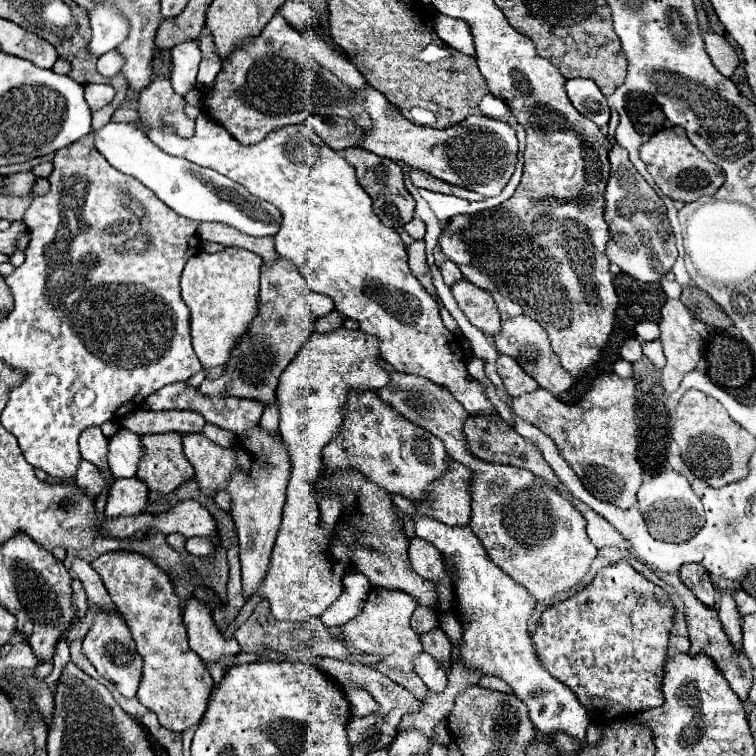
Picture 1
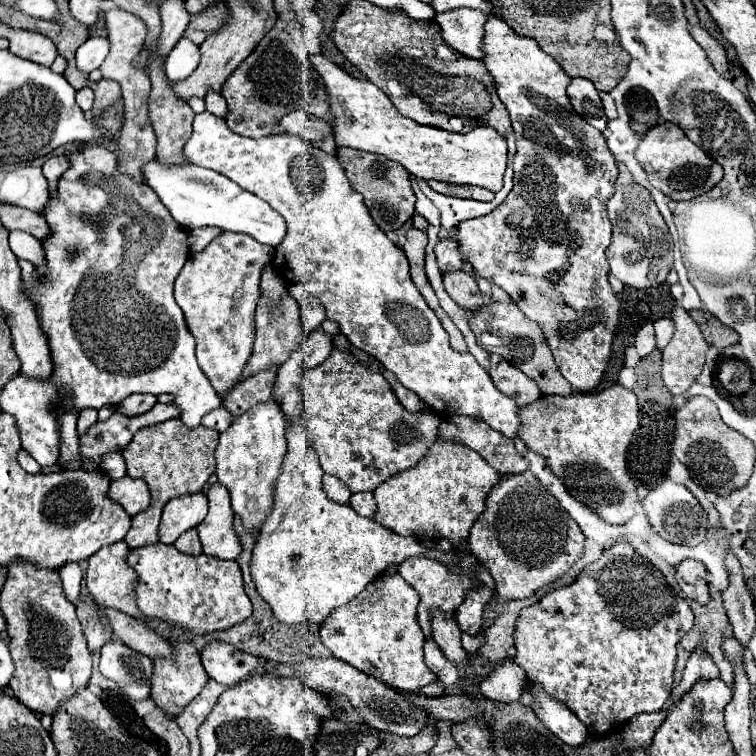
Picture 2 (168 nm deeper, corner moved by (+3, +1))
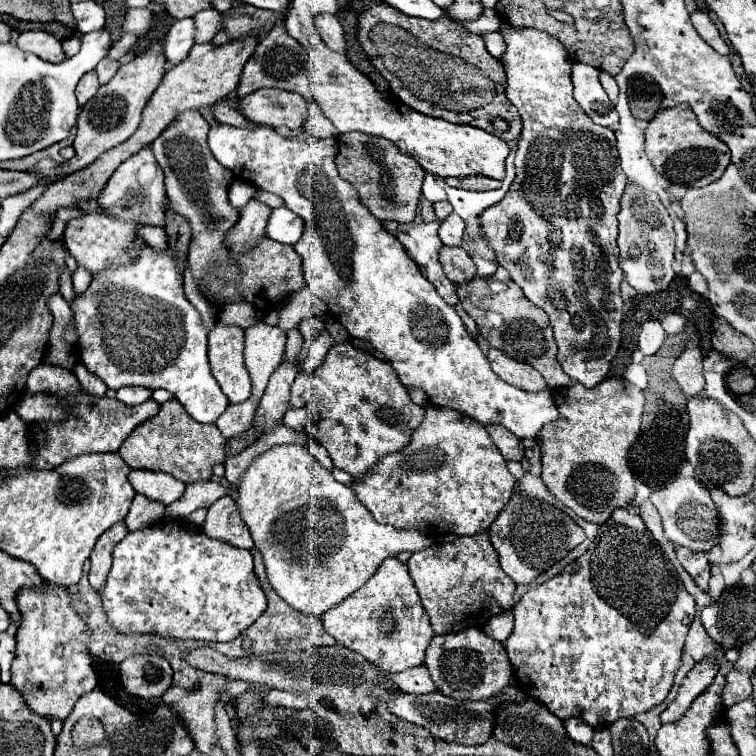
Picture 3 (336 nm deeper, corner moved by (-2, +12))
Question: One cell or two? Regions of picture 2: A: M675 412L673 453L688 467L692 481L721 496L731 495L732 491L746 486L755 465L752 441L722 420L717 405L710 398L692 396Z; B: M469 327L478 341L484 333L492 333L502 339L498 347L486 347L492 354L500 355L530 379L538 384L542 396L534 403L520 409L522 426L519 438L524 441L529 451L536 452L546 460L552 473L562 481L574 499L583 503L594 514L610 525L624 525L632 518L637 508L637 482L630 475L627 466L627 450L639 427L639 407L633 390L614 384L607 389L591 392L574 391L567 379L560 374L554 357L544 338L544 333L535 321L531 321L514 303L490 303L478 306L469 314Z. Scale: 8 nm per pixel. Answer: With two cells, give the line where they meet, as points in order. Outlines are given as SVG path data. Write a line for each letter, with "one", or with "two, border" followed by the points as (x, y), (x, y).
A: one
B: two, border (574, 391), (566, 396), (556, 394), (544, 394), (542, 396)

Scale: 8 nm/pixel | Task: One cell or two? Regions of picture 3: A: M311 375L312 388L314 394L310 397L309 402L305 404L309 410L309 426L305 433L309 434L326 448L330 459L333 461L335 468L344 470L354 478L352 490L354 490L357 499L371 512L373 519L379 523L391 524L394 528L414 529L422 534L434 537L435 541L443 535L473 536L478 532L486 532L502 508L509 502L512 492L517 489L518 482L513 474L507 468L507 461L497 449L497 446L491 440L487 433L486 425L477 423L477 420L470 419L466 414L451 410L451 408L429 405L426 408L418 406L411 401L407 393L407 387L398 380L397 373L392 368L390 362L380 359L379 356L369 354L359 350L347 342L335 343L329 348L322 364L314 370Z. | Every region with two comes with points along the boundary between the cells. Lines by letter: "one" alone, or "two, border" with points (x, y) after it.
A: two, border (426, 408), (424, 418), (403, 449), (388, 453), (364, 477), (354, 479)

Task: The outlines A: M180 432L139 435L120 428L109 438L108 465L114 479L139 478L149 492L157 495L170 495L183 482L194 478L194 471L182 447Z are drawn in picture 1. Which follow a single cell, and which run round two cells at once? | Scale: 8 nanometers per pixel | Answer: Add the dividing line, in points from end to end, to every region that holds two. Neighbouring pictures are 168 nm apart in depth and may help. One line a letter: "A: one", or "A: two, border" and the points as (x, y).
A: two, border (141, 436), (140, 440), (143, 451), (135, 472), (136, 476)

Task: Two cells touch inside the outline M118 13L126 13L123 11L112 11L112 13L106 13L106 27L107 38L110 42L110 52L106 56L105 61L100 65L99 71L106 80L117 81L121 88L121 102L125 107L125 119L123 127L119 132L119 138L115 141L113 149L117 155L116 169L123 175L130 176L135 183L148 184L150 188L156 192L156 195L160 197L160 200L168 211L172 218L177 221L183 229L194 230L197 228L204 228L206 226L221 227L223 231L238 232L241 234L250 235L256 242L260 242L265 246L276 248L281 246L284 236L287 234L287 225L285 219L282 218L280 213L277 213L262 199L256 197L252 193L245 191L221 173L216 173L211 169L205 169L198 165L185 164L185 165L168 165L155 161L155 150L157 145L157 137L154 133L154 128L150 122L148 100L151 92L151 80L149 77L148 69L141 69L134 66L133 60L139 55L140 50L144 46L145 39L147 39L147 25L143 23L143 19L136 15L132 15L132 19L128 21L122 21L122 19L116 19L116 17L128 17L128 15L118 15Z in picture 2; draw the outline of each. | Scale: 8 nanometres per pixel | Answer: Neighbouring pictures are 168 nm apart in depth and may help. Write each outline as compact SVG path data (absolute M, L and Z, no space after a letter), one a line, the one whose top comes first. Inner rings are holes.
M112 11L106 13L107 38L110 42L110 52L105 61L100 65L99 71L106 80L117 81L121 88L121 102L125 107L125 119L123 127L119 132L119 138L115 141L113 149L117 155L116 169L123 175L130 176L135 183L147 184L143 172L144 164L155 160L155 150L157 137L150 122L148 100L151 92L151 80L148 69L141 69L134 66L133 60L139 55L147 39L147 25L143 19L132 15L132 19L122 21L116 17L128 17L128 15L118 15L126 13L123 11Z
M155 160L145 163L143 172L147 184L172 218L189 232L206 226L221 227L223 231L250 235L256 242L272 248L281 246L287 234L287 225L280 213L221 173L193 164L168 165Z

